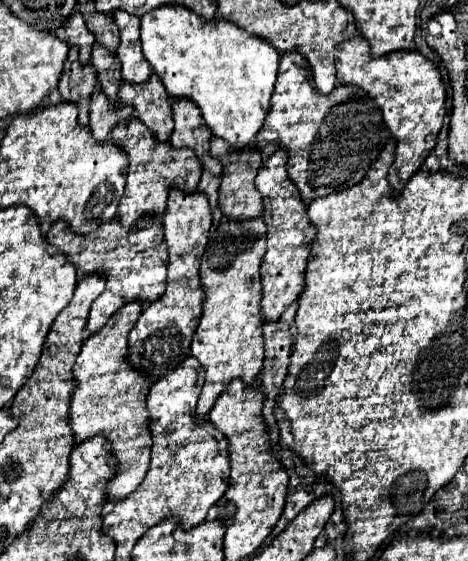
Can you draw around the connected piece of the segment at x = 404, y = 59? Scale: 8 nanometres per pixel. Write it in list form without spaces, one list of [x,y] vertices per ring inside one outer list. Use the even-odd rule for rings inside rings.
[[[355,36],[335,50],[335,66],[339,84],[363,88],[383,112],[383,122],[395,138],[395,160],[389,168],[389,186],[393,194],[403,192],[409,178],[419,172],[429,152],[435,148],[437,134],[445,118],[445,86],[439,70],[417,50],[399,50],[381,58],[371,58],[369,44]]]

